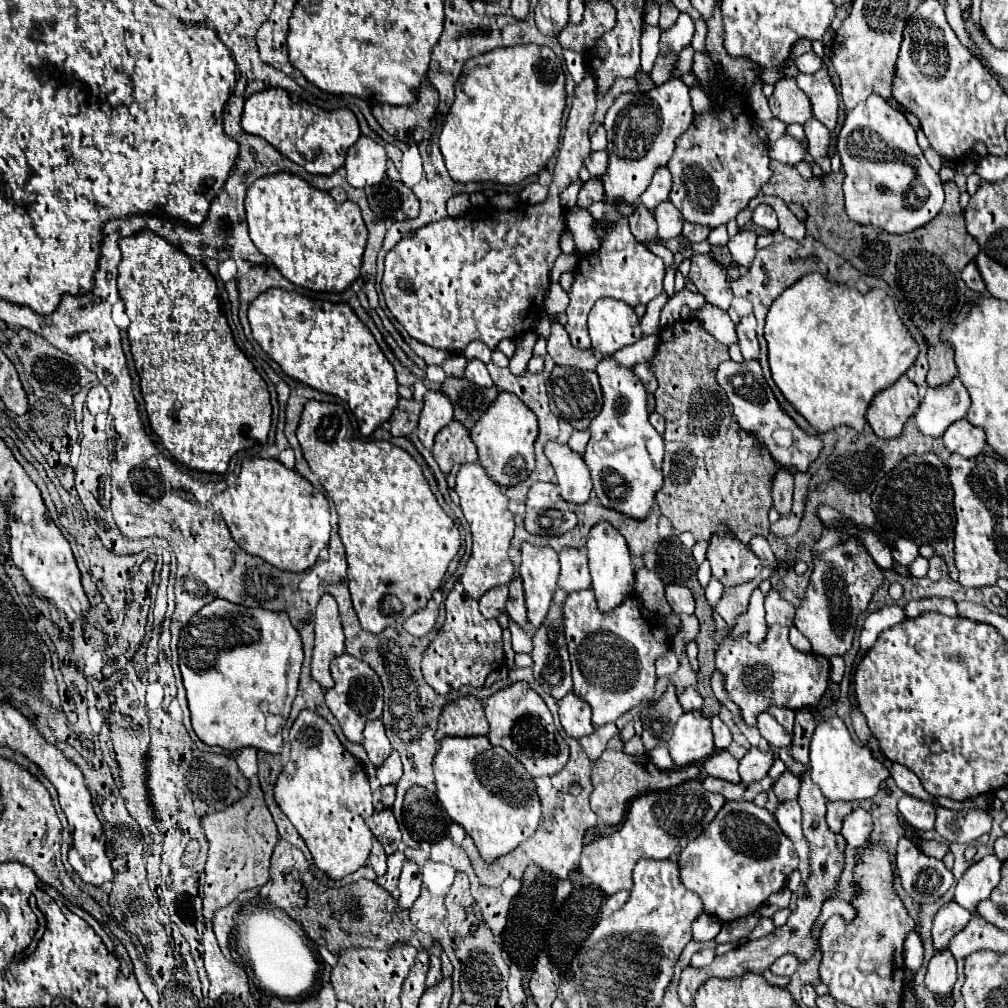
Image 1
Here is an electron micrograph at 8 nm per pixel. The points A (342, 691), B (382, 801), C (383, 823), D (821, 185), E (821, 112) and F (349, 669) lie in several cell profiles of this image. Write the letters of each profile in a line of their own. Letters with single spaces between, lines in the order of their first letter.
A F
B
C
D
E

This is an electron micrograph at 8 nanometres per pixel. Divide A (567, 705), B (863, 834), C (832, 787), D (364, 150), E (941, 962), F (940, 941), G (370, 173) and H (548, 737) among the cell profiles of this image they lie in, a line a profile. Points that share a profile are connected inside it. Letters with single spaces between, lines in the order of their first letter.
A
B
C
D G
E
F
H

